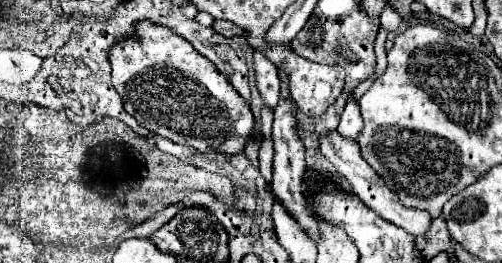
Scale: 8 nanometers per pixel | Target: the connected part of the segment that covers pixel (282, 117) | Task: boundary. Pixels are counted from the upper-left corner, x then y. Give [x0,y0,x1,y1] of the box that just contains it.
[272,98,320,242]

